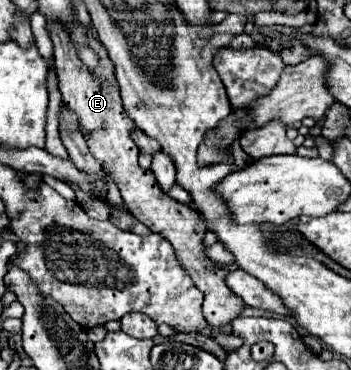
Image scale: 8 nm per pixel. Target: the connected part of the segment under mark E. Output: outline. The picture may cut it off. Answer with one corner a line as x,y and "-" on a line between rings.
48,20
48,32
54,42
54,66
56,66
58,86
62,92
62,102
70,112
74,112
78,116
78,126
80,126
82,134
86,136
92,156
96,160
100,160
104,174
110,176
114,180
114,184
120,188
122,200
126,202
132,216
138,218
152,232
158,232
162,238
166,238
172,244
182,268
186,270
188,276
192,276
194,286
204,292
204,316
206,316
208,324
212,326
214,340
226,352
236,350
242,344
242,340
234,338
232,334
230,336
220,334
220,328
224,324
230,324
236,316
240,316
240,312
244,310
244,304
242,304
242,300
238,300
238,296
234,296
234,292
230,292
230,288
226,288
226,282
224,282
226,272
220,270
218,266
214,266
214,262
210,262
204,256
202,238
208,232
208,226
200,218
200,214
190,206
182,206
182,204
174,202
168,194
164,194
158,188
152,170
142,170
138,166
138,146
132,140
134,122
126,116
126,112
122,108
120,90
118,90
116,78
114,78
114,68
112,68
112,62
106,54
106,50
102,48
102,44
98,40
92,40
92,48
96,48
102,54
102,62
98,68
100,76
94,78
92,72
78,60
76,50
72,46
66,30
60,24

